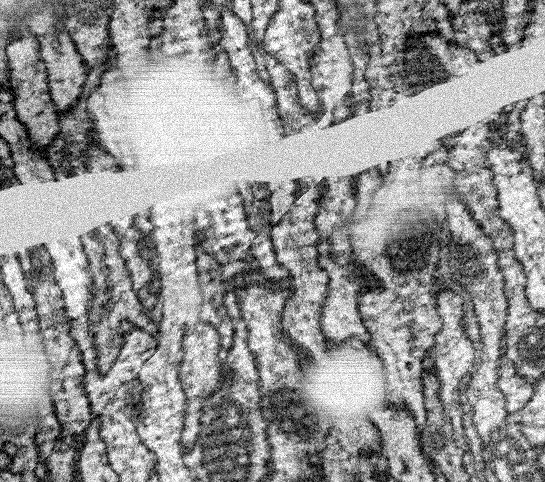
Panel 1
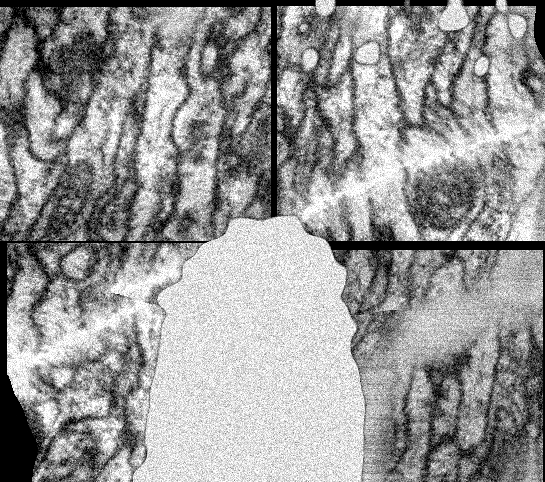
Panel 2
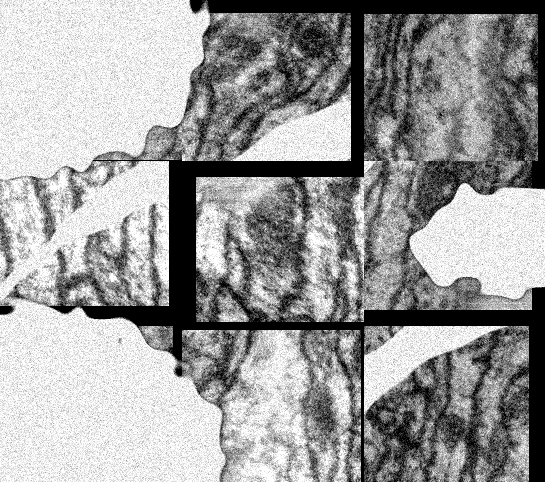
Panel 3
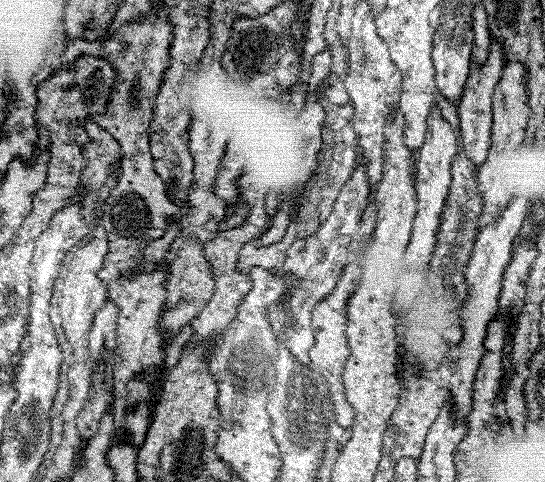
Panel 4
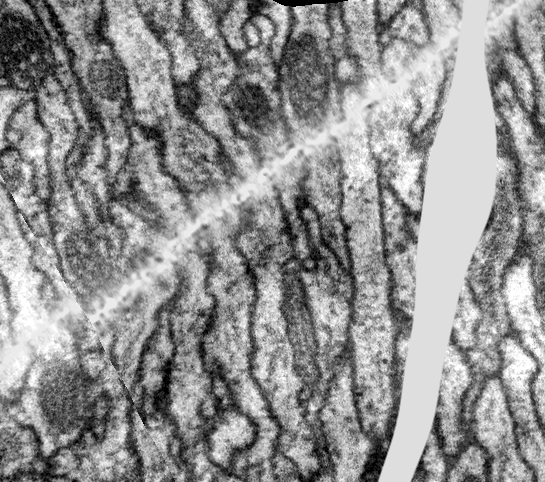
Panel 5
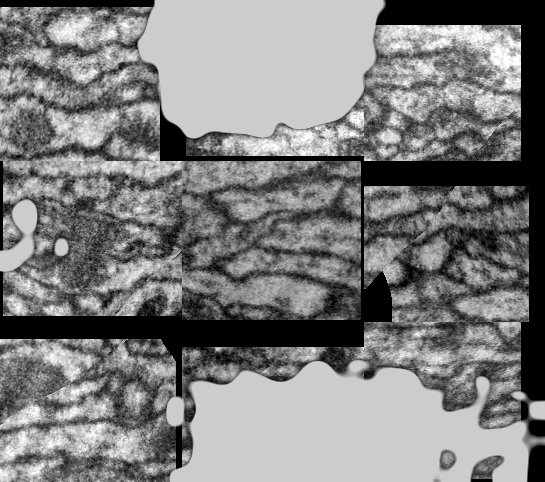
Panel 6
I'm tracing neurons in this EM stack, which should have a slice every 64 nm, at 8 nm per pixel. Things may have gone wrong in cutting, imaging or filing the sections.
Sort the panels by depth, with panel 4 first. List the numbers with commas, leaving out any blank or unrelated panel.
4, 1, 5, 6, 3, 2

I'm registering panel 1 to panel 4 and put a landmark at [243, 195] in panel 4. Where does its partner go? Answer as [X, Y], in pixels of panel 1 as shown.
[302, 208]

